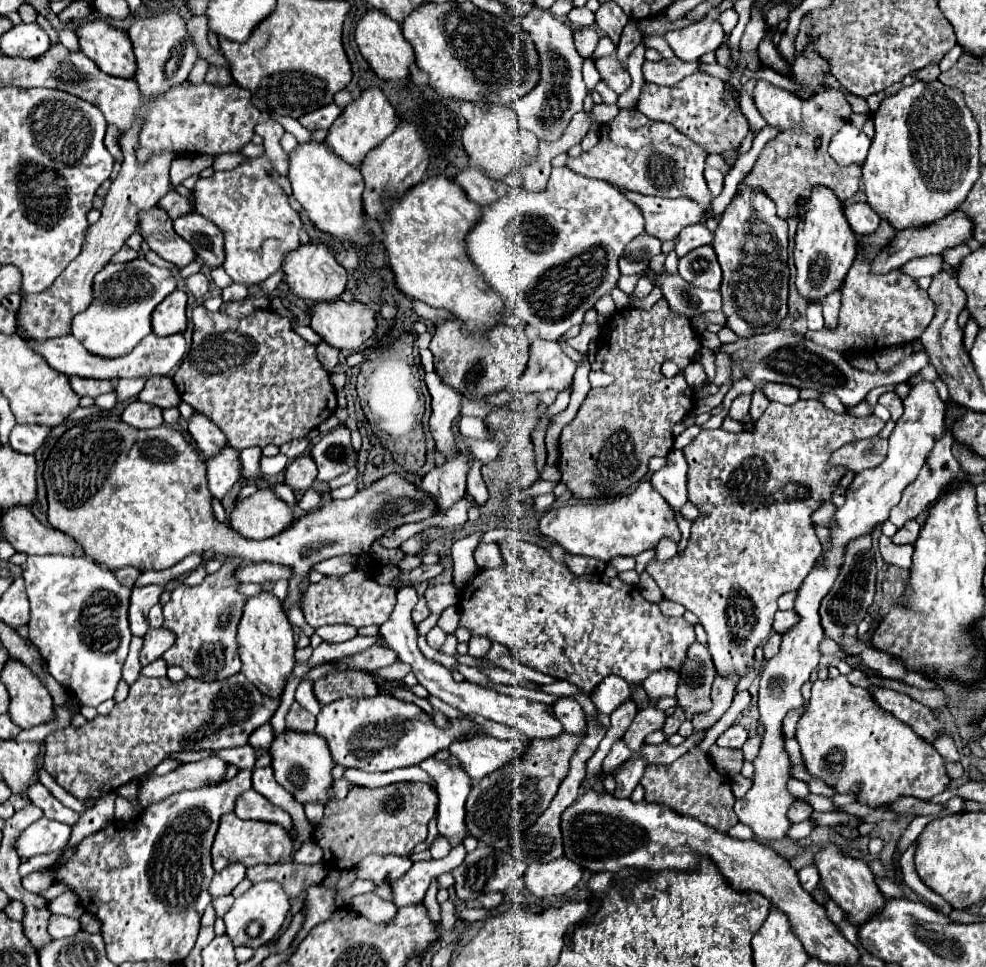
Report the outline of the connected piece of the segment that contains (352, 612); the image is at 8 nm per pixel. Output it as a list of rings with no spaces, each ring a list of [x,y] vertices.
[[[357,567],[347,575],[327,575],[319,583],[309,583],[307,591],[303,595],[303,615],[307,623],[317,629],[321,625],[329,623],[347,623],[353,627],[365,627],[365,625],[381,625],[389,619],[393,607],[395,607],[395,587],[381,587],[375,579],[375,567],[363,569]]]

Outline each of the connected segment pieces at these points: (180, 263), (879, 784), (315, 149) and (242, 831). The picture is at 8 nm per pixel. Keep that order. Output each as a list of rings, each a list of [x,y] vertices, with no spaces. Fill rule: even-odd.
[[[159,205],[139,211],[139,235],[159,257],[175,263],[179,269],[195,259],[193,247],[175,233],[173,219]]]
[[[845,675],[827,681],[817,679],[813,683],[807,715],[803,715],[803,719],[799,721],[795,739],[799,739],[803,763],[811,775],[823,779],[839,793],[855,793],[861,803],[885,805],[893,803],[901,795],[931,799],[939,795],[949,783],[945,775],[945,761],[937,753],[937,749],[923,737],[919,737],[907,723],[879,707],[879,703],[867,693],[867,689],[851,685]]]
[[[299,143],[289,153],[287,177],[293,187],[293,197],[303,205],[303,209],[309,213],[309,219],[319,231],[331,233],[339,241],[349,239],[361,243],[361,249],[371,243],[361,219],[363,179],[357,167],[343,163],[343,159],[339,159],[339,155],[335,155],[325,143]]]
[[[227,813],[219,821],[219,829],[215,833],[215,841],[211,847],[213,855],[213,869],[221,871],[229,863],[241,863],[245,867],[253,867],[259,863],[283,863],[289,861],[293,855],[293,841],[287,833],[277,823],[267,823],[267,821],[243,821],[235,813]]]

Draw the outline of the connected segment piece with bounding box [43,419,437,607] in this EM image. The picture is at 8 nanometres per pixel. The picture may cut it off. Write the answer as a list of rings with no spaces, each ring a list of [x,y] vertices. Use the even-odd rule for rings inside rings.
[[[107,419],[77,423],[67,429],[45,461],[43,481],[49,501],[47,521],[53,529],[73,537],[83,547],[83,553],[91,557],[97,565],[103,565],[111,571],[129,565],[139,571],[163,571],[193,553],[207,551],[235,561],[269,561],[291,569],[289,595],[285,599],[285,605],[291,607],[297,605],[297,599],[301,595],[299,585],[303,583],[309,567],[313,567],[315,563],[345,553],[363,555],[369,551],[371,543],[379,539],[385,531],[393,531],[395,527],[405,523],[429,519],[437,513],[437,501],[429,493],[423,493],[401,475],[391,473],[357,491],[349,499],[333,499],[327,505],[305,513],[271,539],[251,541],[215,519],[211,509],[211,493],[207,489],[205,463],[179,431],[175,431],[173,427],[135,429],[125,425],[123,421]]]

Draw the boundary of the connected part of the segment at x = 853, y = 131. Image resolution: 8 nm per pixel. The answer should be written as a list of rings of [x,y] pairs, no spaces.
[[[847,123],[847,127],[839,129],[839,133],[831,139],[829,145],[829,155],[841,165],[861,165],[867,159],[867,151],[871,147],[871,139],[859,131],[857,127],[853,127],[851,123]]]

